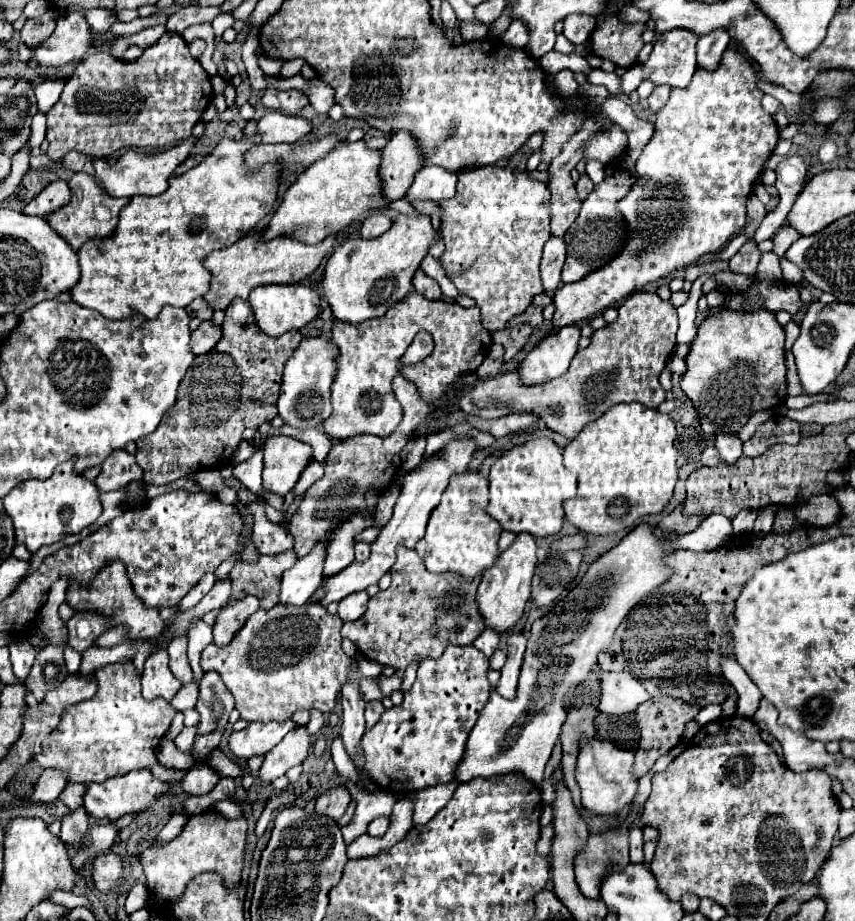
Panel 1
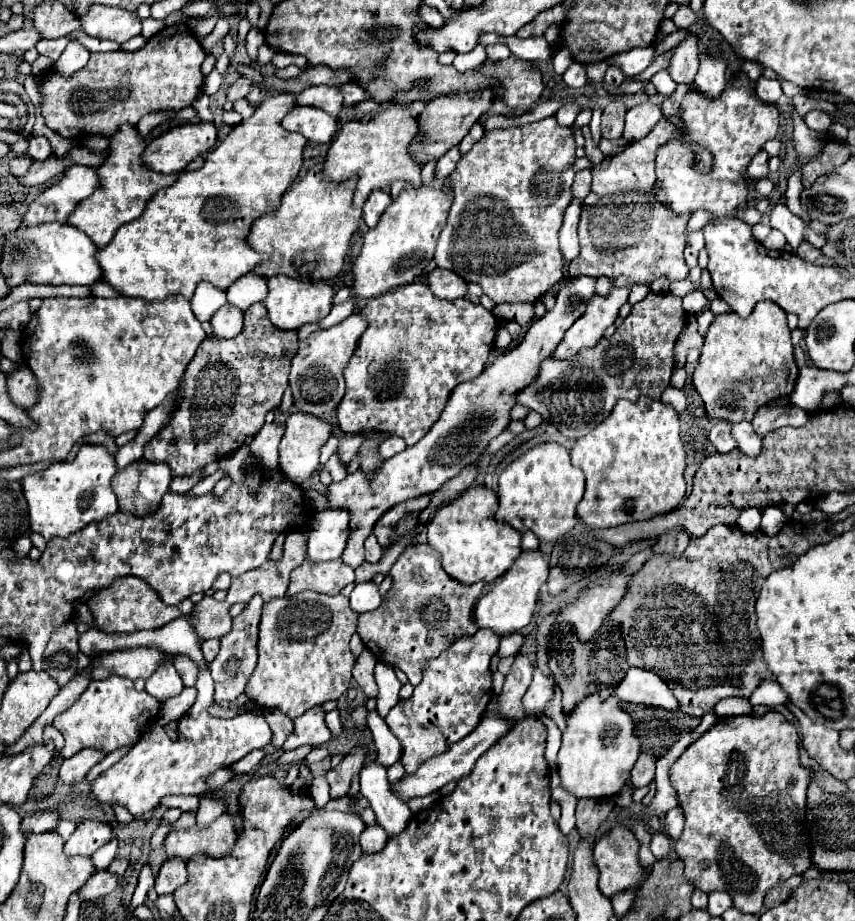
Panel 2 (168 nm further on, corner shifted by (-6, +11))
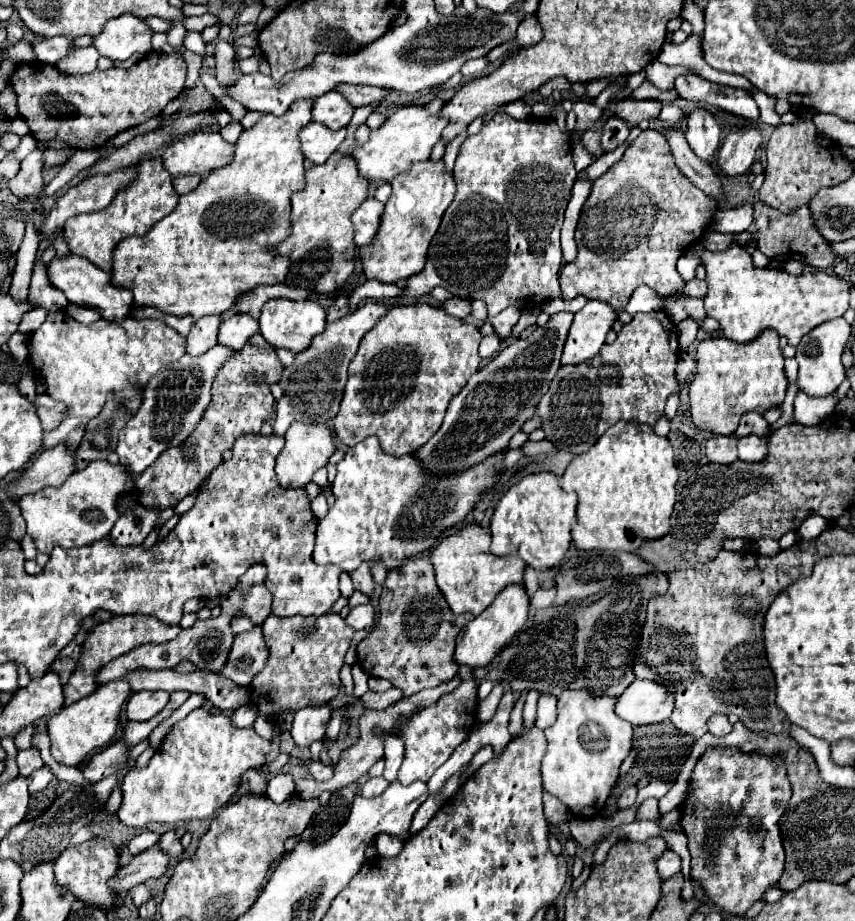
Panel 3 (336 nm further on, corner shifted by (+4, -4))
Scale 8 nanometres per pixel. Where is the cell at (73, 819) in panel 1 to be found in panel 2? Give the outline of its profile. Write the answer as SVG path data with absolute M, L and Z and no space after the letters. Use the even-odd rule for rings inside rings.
M82 820L78 828L68 838L64 852L70 856L92 856L100 846L110 842L114 838L114 832L108 824L98 820Z

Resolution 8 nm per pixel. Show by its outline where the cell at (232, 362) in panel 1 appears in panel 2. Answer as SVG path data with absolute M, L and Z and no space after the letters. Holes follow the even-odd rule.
M254 304L244 312L244 328L232 340L206 338L192 362L186 368L184 384L180 386L182 400L170 414L168 422L162 426L160 434L144 446L144 458L150 462L166 462L172 470L172 476L192 474L198 468L204 468L212 460L220 460L226 454L238 450L246 436L254 436L262 424L264 416L270 410L276 410L282 402L282 394L288 388L290 360L298 350L298 330L278 330L270 324L266 306Z

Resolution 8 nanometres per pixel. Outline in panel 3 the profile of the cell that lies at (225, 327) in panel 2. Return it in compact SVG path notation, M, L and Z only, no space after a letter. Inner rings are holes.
M248 313L234 315L226 321L222 321L220 333L218 333L218 343L228 345L232 349L242 349L248 343L248 339L256 333L258 333L258 321L252 315L248 315Z

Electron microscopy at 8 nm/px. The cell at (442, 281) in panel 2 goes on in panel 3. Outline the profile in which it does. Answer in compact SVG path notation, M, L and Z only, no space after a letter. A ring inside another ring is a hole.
M450 299L450 301L444 301L442 303L442 309L448 311L452 317L458 317L458 319L466 319L470 315L470 299Z

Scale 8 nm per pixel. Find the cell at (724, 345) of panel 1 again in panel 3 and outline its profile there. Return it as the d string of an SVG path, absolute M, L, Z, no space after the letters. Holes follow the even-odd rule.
M764 331L756 343L732 343L726 337L704 339L698 343L698 373L690 383L690 411L696 427L712 431L714 435L734 435L740 417L746 411L758 411L764 415L770 407L778 407L784 401L786 393L786 375L784 375L784 357L778 347L776 331Z

